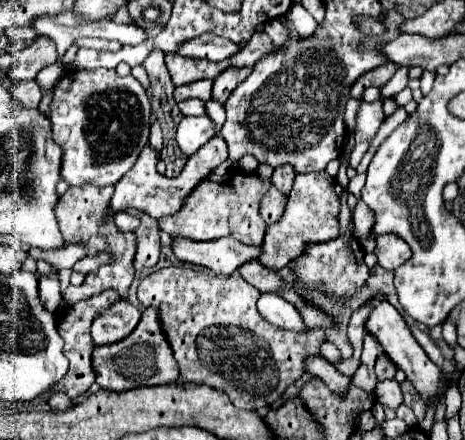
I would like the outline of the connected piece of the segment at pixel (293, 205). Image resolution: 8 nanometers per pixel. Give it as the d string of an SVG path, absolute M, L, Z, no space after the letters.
M320 170L316 174L298 174L290 190L290 200L284 216L280 218L280 222L268 226L266 230L264 242L260 246L262 252L259 262L270 270L280 270L284 264L288 264L302 252L304 244L334 240L336 236L340 236L338 216L340 198L334 192L334 178L326 170Z

